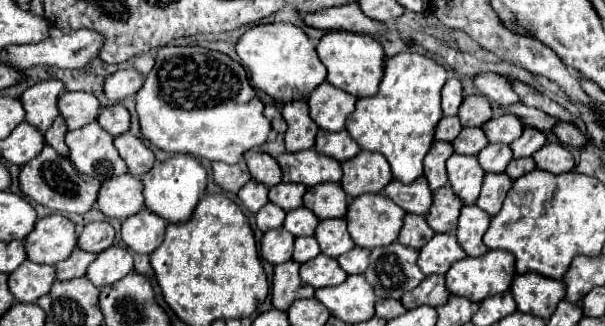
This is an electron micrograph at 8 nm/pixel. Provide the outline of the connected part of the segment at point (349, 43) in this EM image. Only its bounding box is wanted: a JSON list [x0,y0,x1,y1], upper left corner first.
[316,32,384,98]

